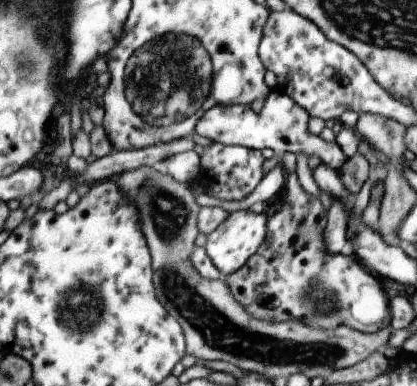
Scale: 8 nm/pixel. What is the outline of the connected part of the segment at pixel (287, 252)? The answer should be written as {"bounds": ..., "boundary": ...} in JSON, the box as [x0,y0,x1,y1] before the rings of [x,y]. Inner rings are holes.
{"bounds":[220,171,390,333],"boundary":[[[295,171],[286,176],[283,204],[280,209],[266,219],[266,233],[258,249],[250,255],[240,269],[221,275],[220,281],[226,283],[230,295],[236,303],[252,317],[260,321],[300,321],[312,329],[333,329],[349,327],[362,333],[376,333],[390,326],[390,305],[386,293],[376,279],[367,273],[353,257],[351,252],[330,255],[324,249],[322,232],[326,225],[327,210],[323,208],[316,195],[306,193],[298,183]]]}

